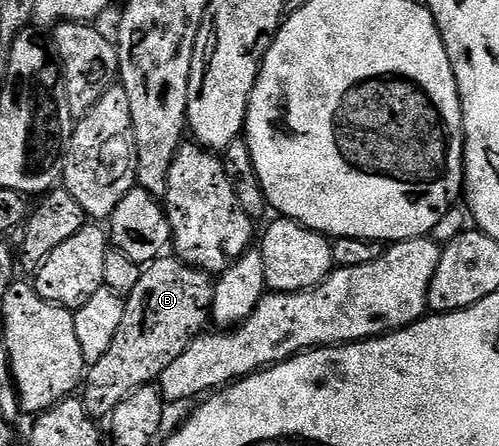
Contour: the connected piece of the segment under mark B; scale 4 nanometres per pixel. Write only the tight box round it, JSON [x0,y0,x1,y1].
[81,254,215,422]

